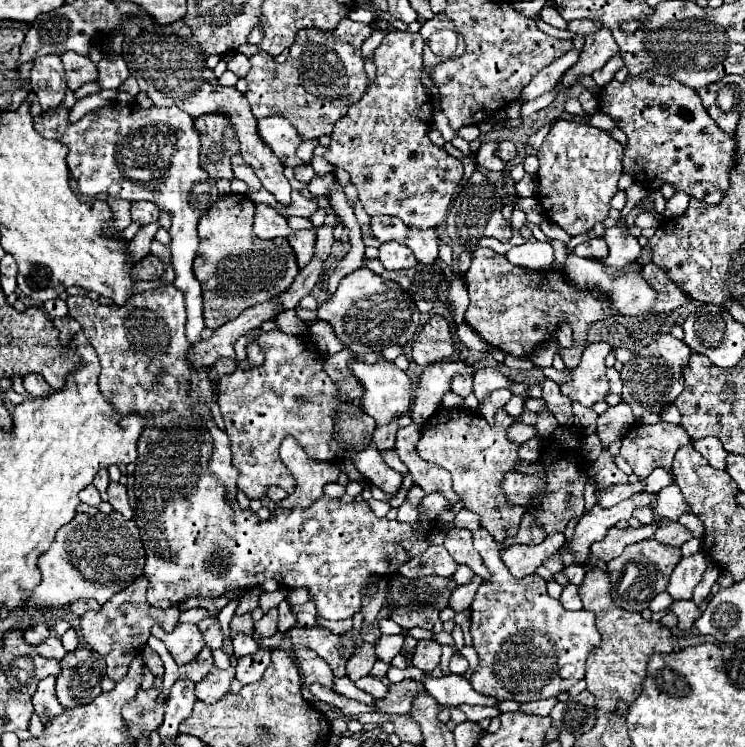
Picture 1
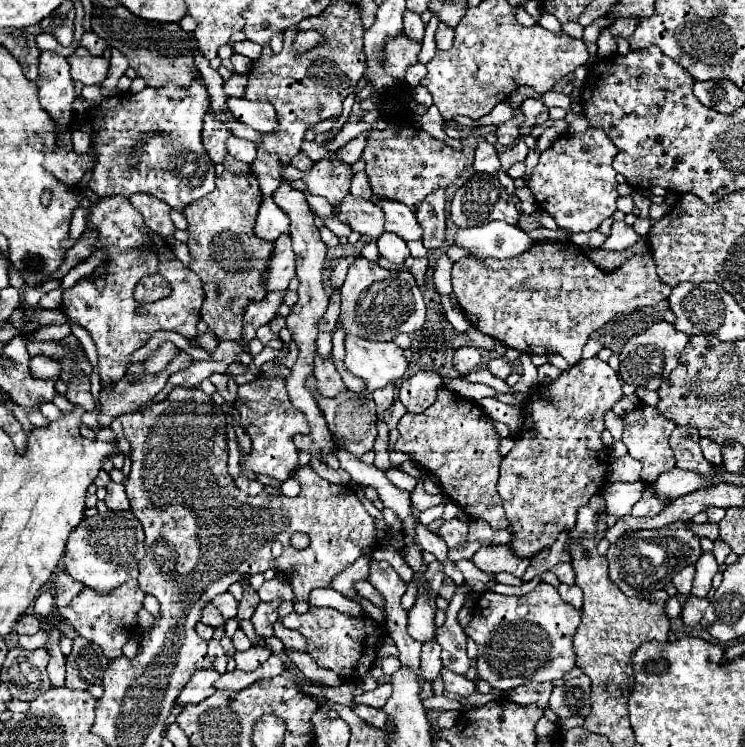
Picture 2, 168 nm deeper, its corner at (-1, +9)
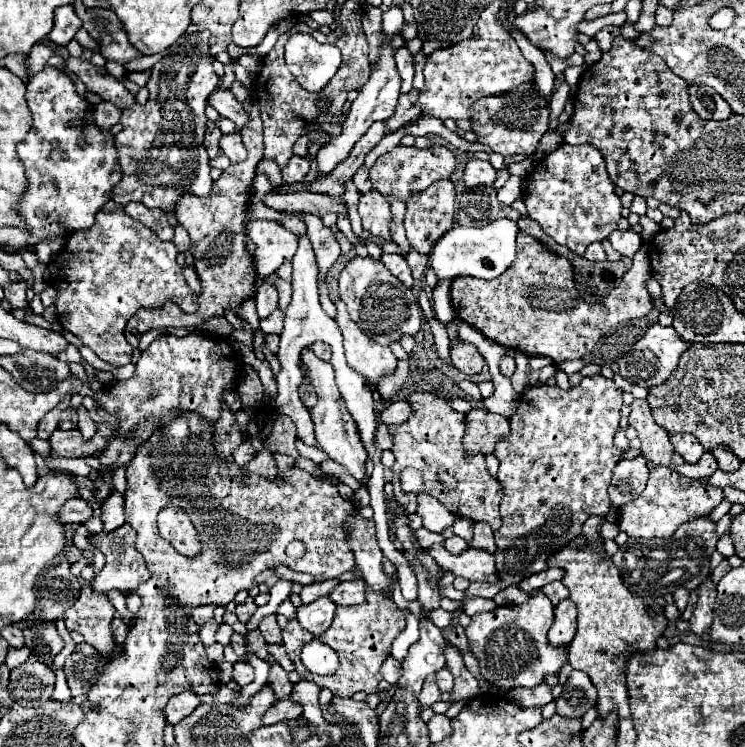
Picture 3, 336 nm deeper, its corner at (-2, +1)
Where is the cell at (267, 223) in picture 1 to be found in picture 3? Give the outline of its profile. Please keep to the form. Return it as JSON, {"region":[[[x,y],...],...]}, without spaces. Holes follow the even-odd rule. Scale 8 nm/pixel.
{"region":[[[255,220],[247,224],[247,234],[255,242],[255,272],[263,278],[273,274],[283,262],[289,262],[297,252],[297,236],[285,230],[279,222]]]}

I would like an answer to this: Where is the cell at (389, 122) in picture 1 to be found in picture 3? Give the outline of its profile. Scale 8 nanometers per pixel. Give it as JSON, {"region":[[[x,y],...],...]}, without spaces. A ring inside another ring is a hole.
{"region":[[[397,146],[373,164],[373,168],[369,170],[369,176],[371,176],[373,188],[379,190],[385,198],[393,196],[393,198],[405,200],[405,198],[409,198],[409,194],[421,192],[427,186],[431,186],[435,180],[449,178],[453,174],[453,170],[455,170],[455,156],[445,146],[431,146],[427,150]]]}

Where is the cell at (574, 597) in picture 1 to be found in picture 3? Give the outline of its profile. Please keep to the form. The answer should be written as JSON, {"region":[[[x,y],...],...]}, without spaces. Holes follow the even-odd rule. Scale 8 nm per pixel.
{"region":[[[567,598],[565,602],[561,602],[555,608],[555,622],[549,628],[549,644],[551,646],[569,646],[573,636],[577,630],[577,608],[573,606],[573,602]]]}

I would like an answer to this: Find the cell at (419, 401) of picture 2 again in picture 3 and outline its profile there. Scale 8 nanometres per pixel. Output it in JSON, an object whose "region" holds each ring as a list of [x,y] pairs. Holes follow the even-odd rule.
{"region":[[[397,400],[397,402],[387,404],[387,406],[379,412],[377,420],[383,422],[383,424],[387,424],[387,426],[391,426],[391,424],[403,424],[403,422],[409,418],[409,414],[411,414],[409,402]]]}

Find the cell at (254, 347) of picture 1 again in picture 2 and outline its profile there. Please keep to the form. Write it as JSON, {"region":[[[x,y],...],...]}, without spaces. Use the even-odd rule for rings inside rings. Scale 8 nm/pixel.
{"region":[[[260,326],[260,328],[256,330],[256,338],[258,338],[264,346],[270,346],[270,348],[274,348],[274,350],[280,350],[280,348],[282,348],[282,342],[280,342],[278,334],[274,334],[268,326]]]}

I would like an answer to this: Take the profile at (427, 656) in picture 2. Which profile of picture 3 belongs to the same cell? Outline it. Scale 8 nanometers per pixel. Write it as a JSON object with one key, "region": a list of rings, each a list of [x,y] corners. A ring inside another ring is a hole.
{"region":[[[431,674],[431,676],[425,680],[425,684],[423,684],[423,690],[421,690],[421,694],[419,694],[419,704],[421,704],[423,708],[429,708],[429,706],[435,704],[437,700],[441,700],[441,690],[439,690],[437,684],[435,684],[435,674]]]}

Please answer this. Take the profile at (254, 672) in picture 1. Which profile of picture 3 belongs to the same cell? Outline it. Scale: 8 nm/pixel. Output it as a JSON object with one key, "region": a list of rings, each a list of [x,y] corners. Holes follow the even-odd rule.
{"region":[[[235,662],[233,664],[233,680],[239,686],[247,686],[249,682],[253,682],[253,666],[245,664],[245,662]]]}

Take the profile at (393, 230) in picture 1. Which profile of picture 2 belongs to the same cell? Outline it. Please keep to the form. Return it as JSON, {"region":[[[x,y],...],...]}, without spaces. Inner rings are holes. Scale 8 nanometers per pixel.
{"region":[[[350,196],[344,198],[344,202],[340,204],[338,218],[348,222],[352,230],[366,234],[370,238],[378,238],[384,232],[384,224],[386,224],[386,214],[382,212],[382,208],[378,208],[370,200],[356,202],[356,198]]]}

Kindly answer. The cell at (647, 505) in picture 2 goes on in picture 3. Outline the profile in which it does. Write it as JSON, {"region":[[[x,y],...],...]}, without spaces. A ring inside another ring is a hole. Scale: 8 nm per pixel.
{"region":[[[653,468],[641,496],[619,508],[619,530],[635,538],[669,538],[689,520],[709,516],[723,500],[723,490],[703,480],[685,478],[669,468]]]}

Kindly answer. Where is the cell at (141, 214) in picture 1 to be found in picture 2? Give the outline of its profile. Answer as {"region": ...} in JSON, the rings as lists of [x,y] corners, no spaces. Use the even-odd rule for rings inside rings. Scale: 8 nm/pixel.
{"region":[[[142,192],[132,194],[130,202],[144,216],[144,222],[150,230],[154,230],[162,238],[168,238],[168,240],[173,238],[174,224],[170,220],[170,210],[172,208],[168,204],[160,202],[158,198],[152,198],[148,194],[142,194]]]}

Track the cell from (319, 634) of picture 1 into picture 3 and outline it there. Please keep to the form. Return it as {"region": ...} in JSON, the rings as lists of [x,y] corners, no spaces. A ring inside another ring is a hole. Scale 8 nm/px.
{"region":[[[365,584],[365,602],[359,606],[337,606],[333,624],[319,636],[319,640],[323,644],[327,644],[329,648],[333,648],[339,656],[341,666],[335,672],[335,676],[315,676],[315,674],[307,672],[299,654],[301,654],[301,648],[309,640],[315,640],[315,636],[311,632],[307,632],[297,620],[291,620],[283,628],[281,636],[283,636],[283,646],[289,654],[289,658],[293,660],[295,670],[301,678],[317,682],[321,688],[329,688],[333,692],[333,696],[351,698],[355,692],[379,694],[379,682],[381,682],[379,668],[385,662],[385,658],[391,654],[391,642],[403,630],[405,630],[405,614],[395,606],[395,602],[389,598],[389,594],[377,592]]]}

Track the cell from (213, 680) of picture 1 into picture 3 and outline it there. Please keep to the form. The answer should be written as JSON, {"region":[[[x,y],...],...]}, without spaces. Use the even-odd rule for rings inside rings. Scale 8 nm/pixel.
{"region":[[[181,692],[177,696],[173,696],[167,706],[165,706],[165,720],[169,724],[177,724],[181,718],[189,716],[199,704],[199,696],[197,694],[189,694],[189,692]]]}

